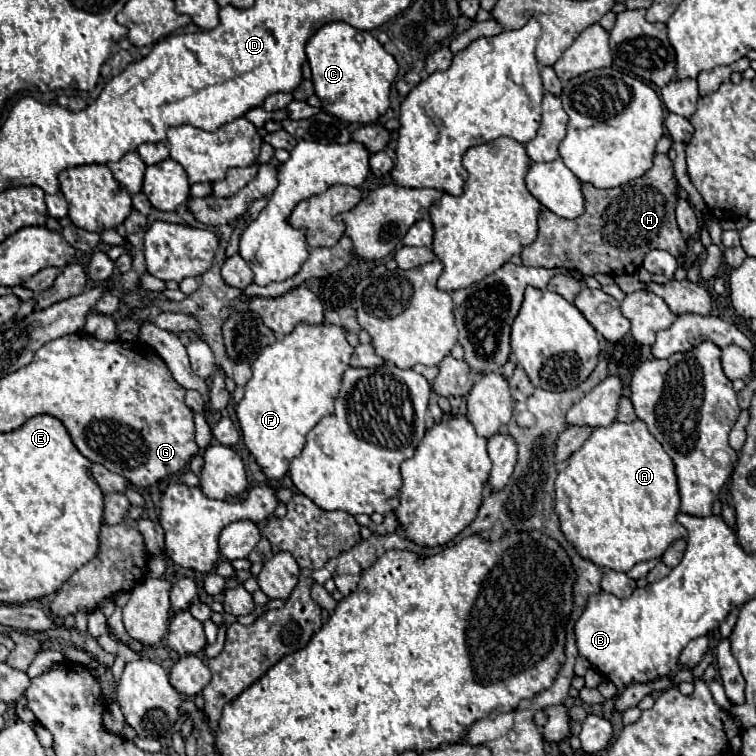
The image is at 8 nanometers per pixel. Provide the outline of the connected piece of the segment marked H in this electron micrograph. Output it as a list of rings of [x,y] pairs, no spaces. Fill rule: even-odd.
[[[657,154],[653,166],[625,186],[599,190],[591,184],[583,184],[585,212],[575,220],[541,212],[539,234],[533,244],[525,246],[521,260],[525,266],[533,268],[567,268],[577,270],[583,276],[619,276],[635,274],[649,250],[659,248],[679,256],[687,250],[687,240],[675,220],[675,186],[673,164],[665,154]]]

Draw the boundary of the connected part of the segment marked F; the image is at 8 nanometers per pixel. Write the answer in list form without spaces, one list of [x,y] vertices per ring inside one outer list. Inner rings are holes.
[[[299,324],[291,334],[277,340],[273,346],[267,346],[259,358],[251,364],[253,376],[245,386],[245,396],[237,404],[237,420],[243,434],[243,444],[249,454],[259,464],[261,472],[269,480],[283,480],[289,464],[295,456],[301,454],[305,446],[305,434],[323,418],[333,412],[333,402],[341,386],[341,374],[349,368],[353,348],[345,340],[345,330],[339,326],[307,326]]]

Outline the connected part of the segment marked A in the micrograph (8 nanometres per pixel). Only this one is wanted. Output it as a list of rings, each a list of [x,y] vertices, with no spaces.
[[[615,420],[611,426],[591,432],[583,446],[559,470],[555,480],[555,512],[561,532],[581,558],[617,572],[629,572],[637,562],[661,556],[675,538],[685,538],[687,534],[675,520],[679,512],[675,466],[641,420],[629,424]]]

